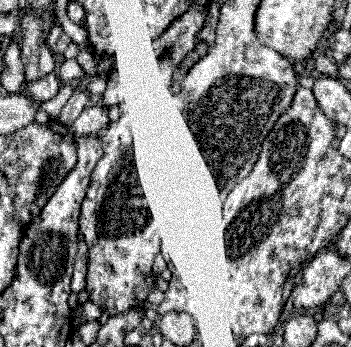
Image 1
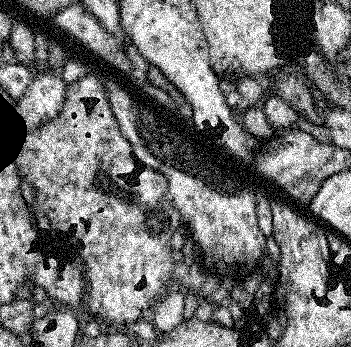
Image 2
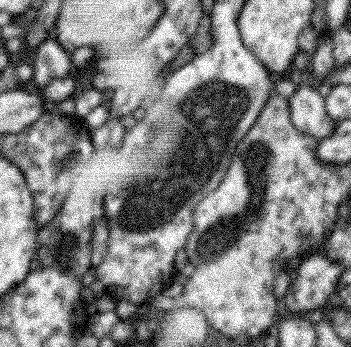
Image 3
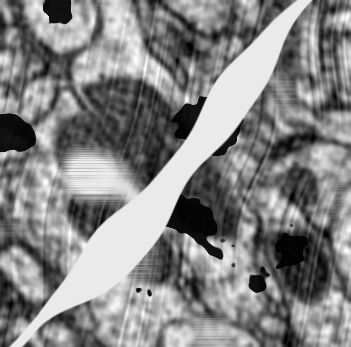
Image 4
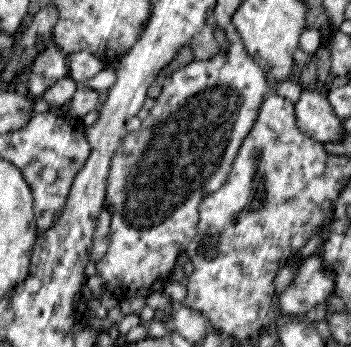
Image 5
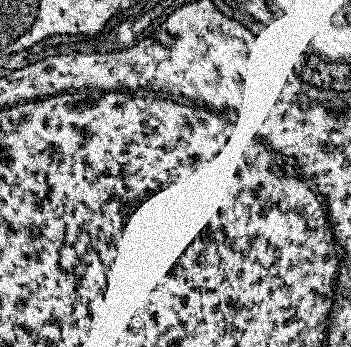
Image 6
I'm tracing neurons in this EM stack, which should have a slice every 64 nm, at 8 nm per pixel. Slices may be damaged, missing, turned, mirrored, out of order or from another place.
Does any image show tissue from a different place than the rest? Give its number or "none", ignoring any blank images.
6

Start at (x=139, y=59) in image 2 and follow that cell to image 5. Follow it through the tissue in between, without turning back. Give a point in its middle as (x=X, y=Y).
(x=203, y=45)

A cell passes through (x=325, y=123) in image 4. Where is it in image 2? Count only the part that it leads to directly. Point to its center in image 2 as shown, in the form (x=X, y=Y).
(x=350, y=131)

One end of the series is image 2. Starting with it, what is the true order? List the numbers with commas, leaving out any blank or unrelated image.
2, 5, 3, 1, 4

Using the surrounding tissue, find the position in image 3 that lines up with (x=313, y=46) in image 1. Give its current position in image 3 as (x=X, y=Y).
(x=294, y=52)

